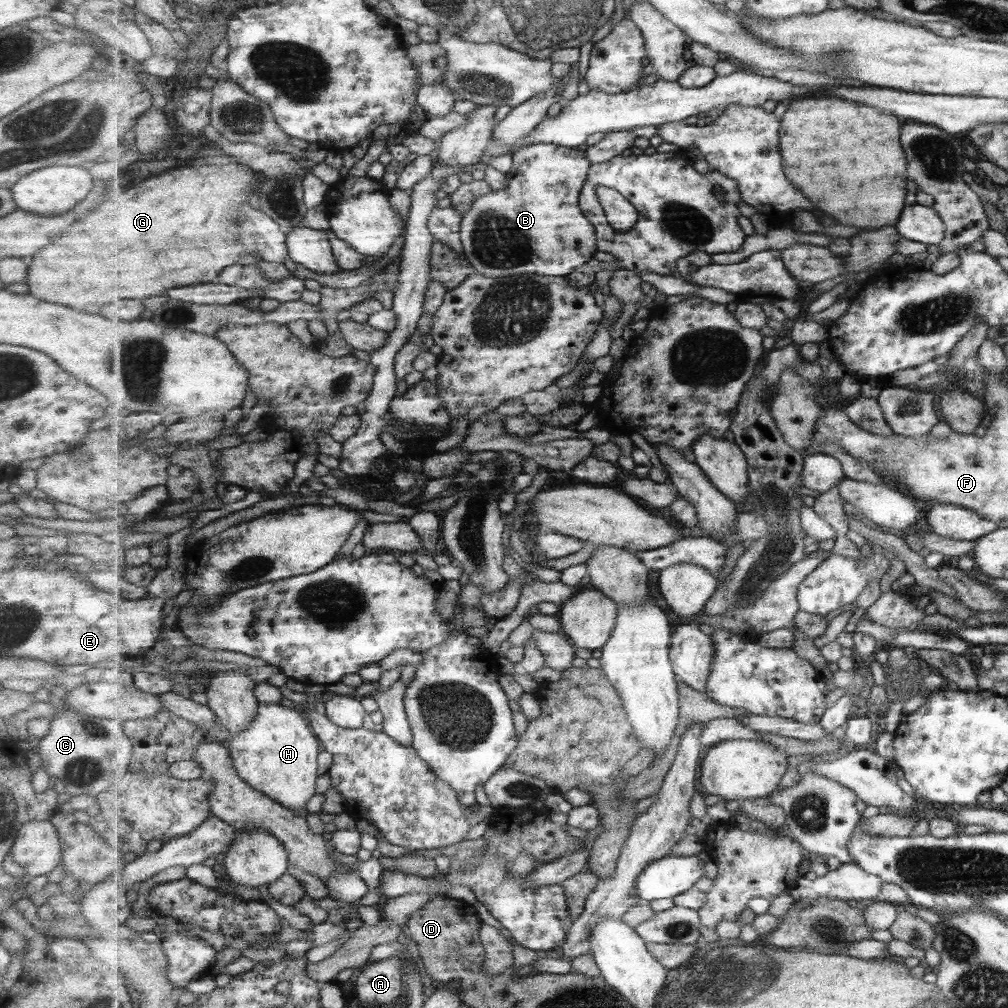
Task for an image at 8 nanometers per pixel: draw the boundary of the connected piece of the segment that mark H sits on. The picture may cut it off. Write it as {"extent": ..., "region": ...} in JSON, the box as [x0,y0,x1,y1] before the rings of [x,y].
{"extent":[229,702,323,813],"region":[[[261,702],[252,725],[231,738],[229,747],[239,776],[293,813],[305,811],[309,800],[318,792],[317,758],[323,746],[298,707],[289,709],[280,703]]]}

